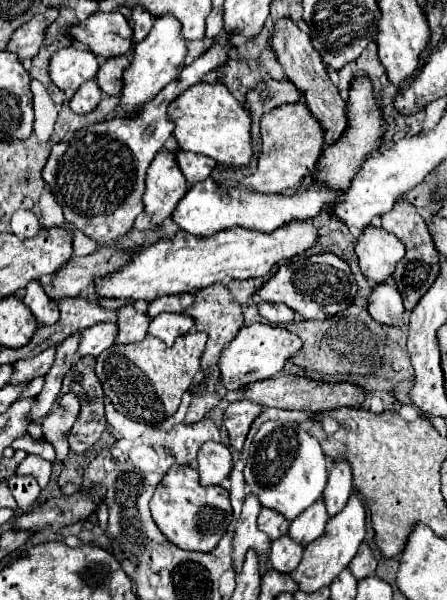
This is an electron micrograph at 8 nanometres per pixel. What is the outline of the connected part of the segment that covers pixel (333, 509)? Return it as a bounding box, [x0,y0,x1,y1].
[324,462,352,518]

